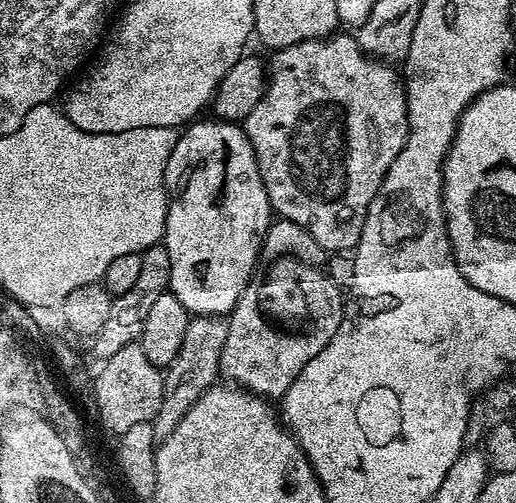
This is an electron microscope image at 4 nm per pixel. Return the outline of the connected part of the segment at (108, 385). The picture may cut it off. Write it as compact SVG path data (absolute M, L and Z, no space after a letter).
M129 342L120 352L101 363L102 371L93 379L94 402L97 421L106 425L114 436L128 432L135 424L153 422L162 403L164 389L163 371L148 356L138 342Z

